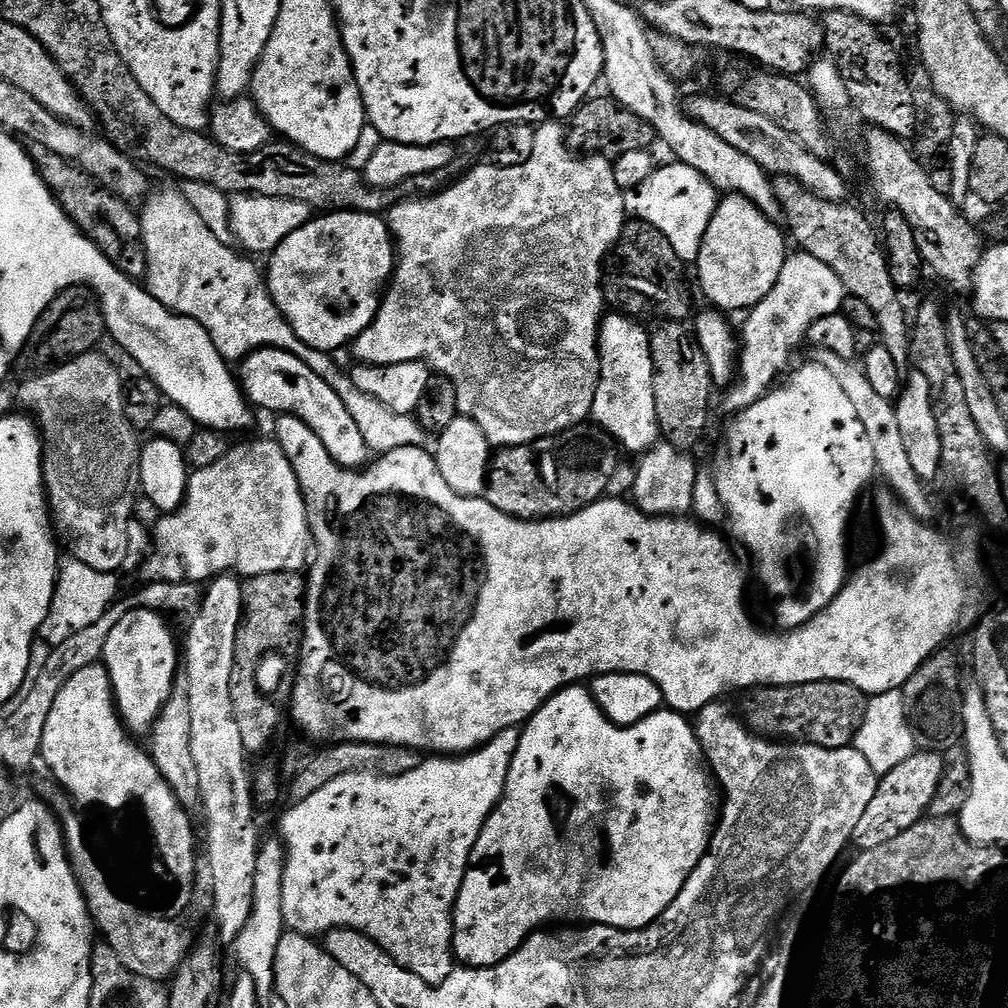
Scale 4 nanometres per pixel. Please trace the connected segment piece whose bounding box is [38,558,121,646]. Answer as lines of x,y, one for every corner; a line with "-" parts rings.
71,558
61,559
56,573
56,589
50,610
42,622
38,636
50,645
57,645
73,637
78,630
91,626
118,599
121,577
114,572
99,572

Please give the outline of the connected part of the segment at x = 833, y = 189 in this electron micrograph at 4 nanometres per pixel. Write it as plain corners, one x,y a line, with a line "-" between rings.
696,96
692,101
687,101
686,111
706,130
718,134
718,138
722,138
722,142
734,146
734,150
746,154
746,158
758,162
758,166
762,166
762,170
767,172
769,177
797,180
807,192
813,192
818,198
829,200
835,204
843,204
849,199
848,184
840,177
839,170
831,168
833,166
831,163
814,158
814,154
810,154
810,150
806,150
806,146
799,144
793,136
786,134
786,130
782,130
782,126
778,126
778,122
766,118
766,114
754,114
754,110
746,110
740,102
731,98
719,99
714,96

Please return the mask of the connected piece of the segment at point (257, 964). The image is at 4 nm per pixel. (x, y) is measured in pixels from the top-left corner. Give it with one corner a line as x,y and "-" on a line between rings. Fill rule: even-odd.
265,839
260,845
258,866
254,866
254,910
250,910
250,922
242,926
234,945
236,960
241,964
243,975
256,983
257,993
271,993
276,983
276,955
278,942
284,937
282,914
282,874
284,873
284,845
279,839

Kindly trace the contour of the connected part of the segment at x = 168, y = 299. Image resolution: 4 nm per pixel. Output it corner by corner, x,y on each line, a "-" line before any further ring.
164,188
161,192
155,192
153,191
147,197
140,221
144,249
148,259
146,287
154,299
162,302
162,306
166,306
176,315
201,324
210,334
214,346
229,362
243,361
244,357
249,356
251,352
257,352
260,348
281,348
302,358
302,362
306,362
306,366
310,366
310,370
314,370
314,374
323,378
336,391
338,398
342,398
342,402
346,402
346,410
350,410
350,415
354,417
358,431
362,433
362,438
366,438
369,453
383,454
399,448
418,448
425,443
425,430
415,415
398,414
394,410
382,406
376,398
362,394
362,390
358,390
358,386
354,386
351,375
344,373
343,376
336,369
336,364
332,361
333,357
329,353
306,346
298,339
292,327
286,322
286,318
278,310
276,303
272,301
272,295
268,292
268,285
261,269
259,272
250,261
243,260
243,258
248,258
241,255
235,247
218,242
218,238
209,230
206,222
202,222
202,218
198,218
198,214
194,214
190,202
186,202
183,191
176,189
175,192
172,188

